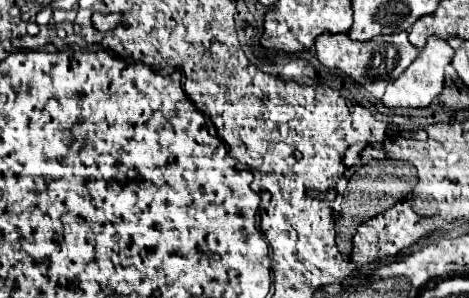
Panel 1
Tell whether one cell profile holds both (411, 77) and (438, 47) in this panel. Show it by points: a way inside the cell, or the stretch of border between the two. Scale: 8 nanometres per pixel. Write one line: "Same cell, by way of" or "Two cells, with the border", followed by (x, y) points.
Same cell, by way of (410, 76)

